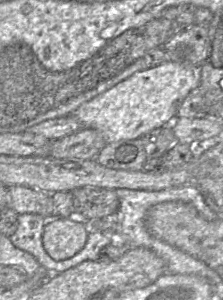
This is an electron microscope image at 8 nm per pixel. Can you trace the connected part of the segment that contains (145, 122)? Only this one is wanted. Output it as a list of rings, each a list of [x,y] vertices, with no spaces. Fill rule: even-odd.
[[[166,61],[161,65],[138,71],[104,93],[82,104],[73,114],[81,123],[82,129],[93,129],[102,135],[106,144],[120,140],[140,139],[150,131],[171,125],[178,109],[188,94],[200,85],[201,66],[183,65]]]

